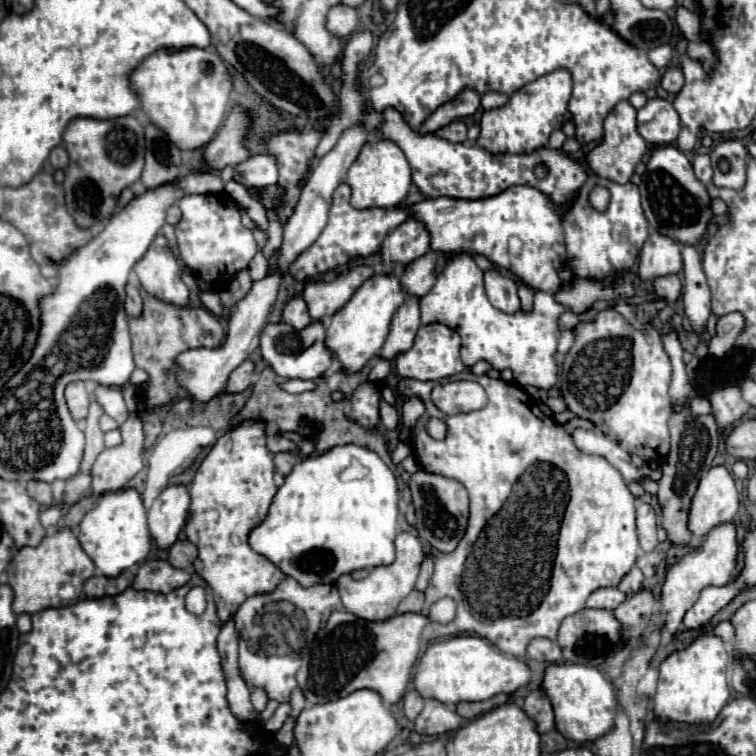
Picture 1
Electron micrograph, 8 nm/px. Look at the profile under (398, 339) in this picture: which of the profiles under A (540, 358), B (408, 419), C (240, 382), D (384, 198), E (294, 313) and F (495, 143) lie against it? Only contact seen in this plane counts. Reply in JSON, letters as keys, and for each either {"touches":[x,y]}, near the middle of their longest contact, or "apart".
{"A":{"touches":[418,312]},"B":"apart","C":"apart","D":"apart","E":"apart","F":"apart"}

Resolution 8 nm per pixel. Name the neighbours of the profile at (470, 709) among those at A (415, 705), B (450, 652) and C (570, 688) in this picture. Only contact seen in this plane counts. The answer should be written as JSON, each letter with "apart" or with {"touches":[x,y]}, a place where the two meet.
{"A":"apart","B":{"touches":[481,700]},"C":"apart"}

